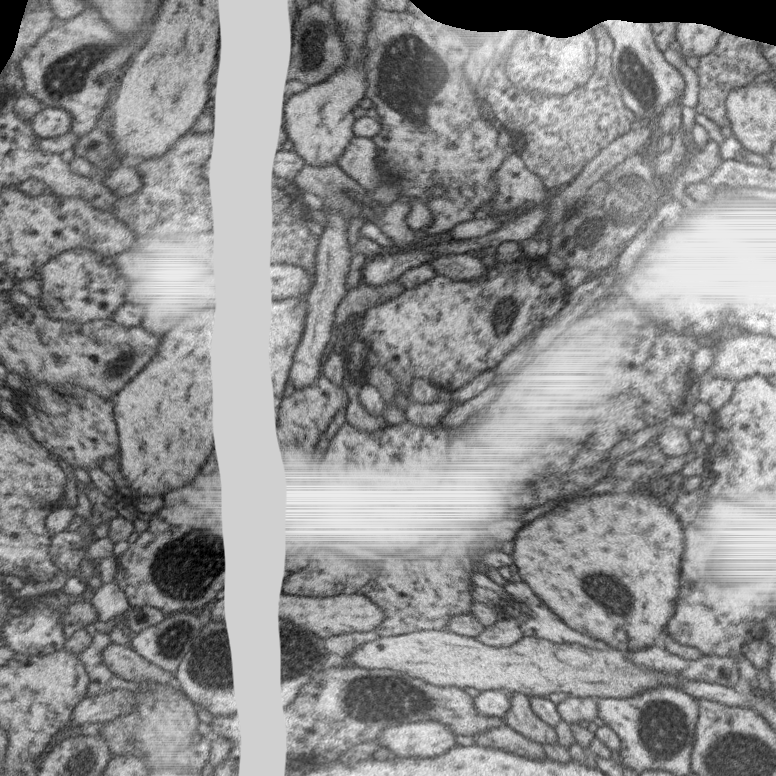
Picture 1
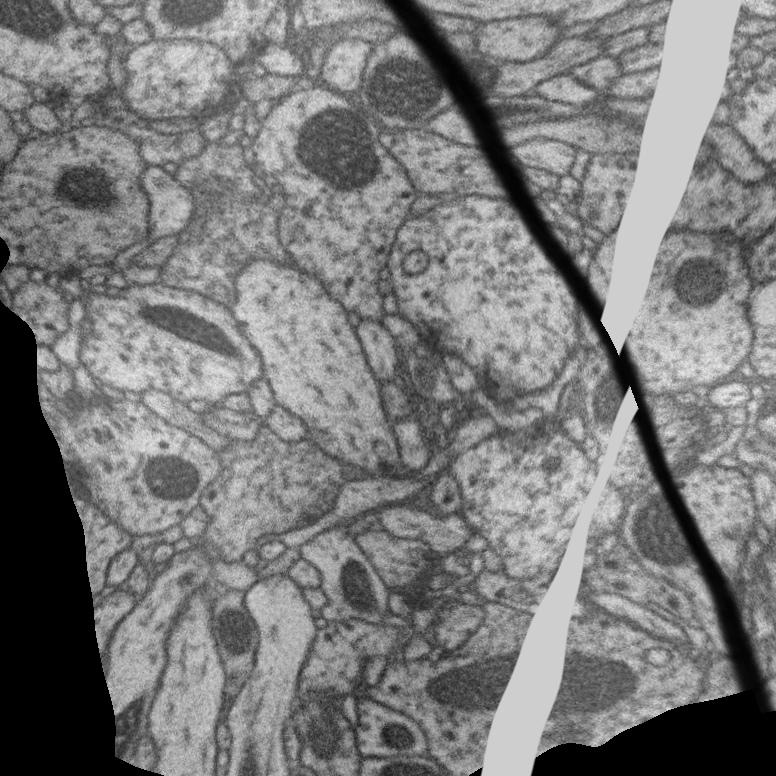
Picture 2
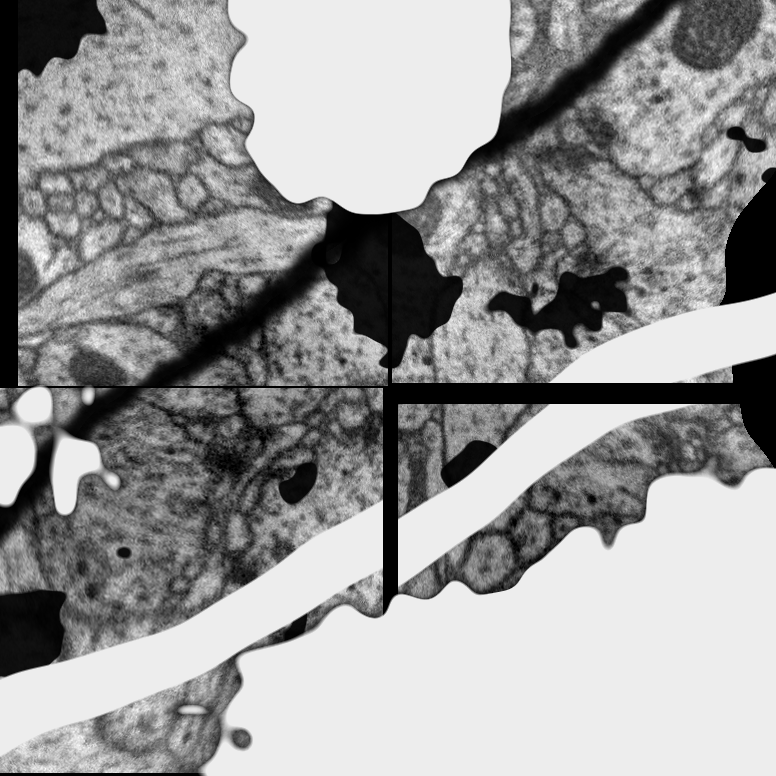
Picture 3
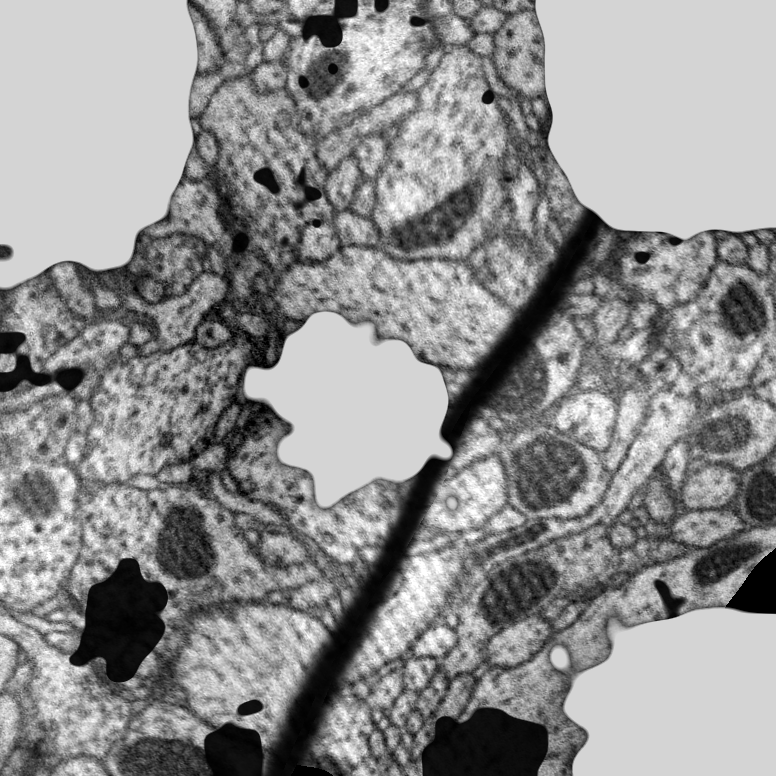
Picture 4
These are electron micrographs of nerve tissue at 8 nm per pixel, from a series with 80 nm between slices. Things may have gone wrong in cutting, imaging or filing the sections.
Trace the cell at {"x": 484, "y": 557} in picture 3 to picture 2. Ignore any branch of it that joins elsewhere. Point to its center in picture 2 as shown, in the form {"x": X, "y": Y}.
{"x": 285, "y": 424}

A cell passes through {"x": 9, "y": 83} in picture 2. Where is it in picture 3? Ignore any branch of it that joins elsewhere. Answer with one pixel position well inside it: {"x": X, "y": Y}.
{"x": 714, "y": 162}

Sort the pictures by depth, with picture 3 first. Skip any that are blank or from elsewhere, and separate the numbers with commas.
3, 1, 4, 2

